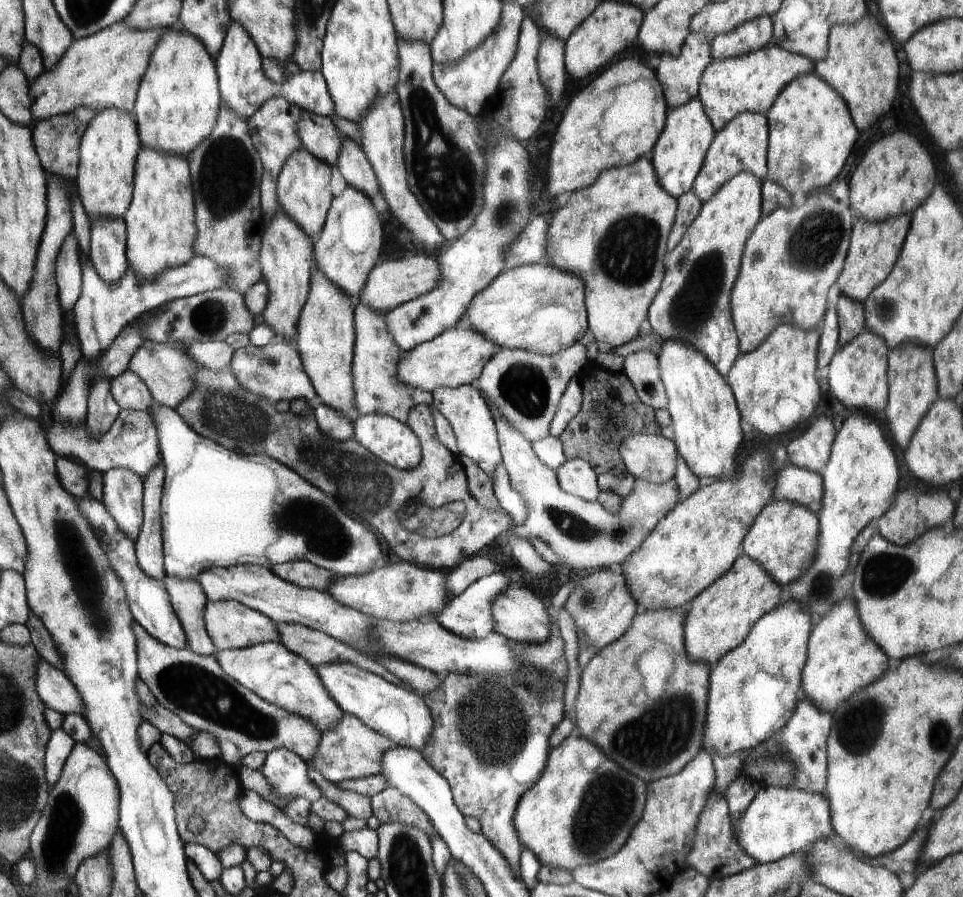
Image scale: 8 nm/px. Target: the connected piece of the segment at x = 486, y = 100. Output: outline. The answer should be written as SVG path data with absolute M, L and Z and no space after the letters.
M503 2L503 18L500 19L498 31L494 35L490 35L482 45L467 54L457 65L434 63L433 73L438 88L456 108L464 109L473 117L479 117L491 108L502 76L517 54L526 12L520 5Z

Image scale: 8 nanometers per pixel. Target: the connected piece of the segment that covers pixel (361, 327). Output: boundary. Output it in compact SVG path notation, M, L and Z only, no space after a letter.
M358 301L354 319L356 342L352 372L355 378L355 405L359 414L388 415L407 424L411 411L420 405L431 405L433 396L426 391L413 389L399 380L400 347L387 328L387 313L373 309L364 301Z

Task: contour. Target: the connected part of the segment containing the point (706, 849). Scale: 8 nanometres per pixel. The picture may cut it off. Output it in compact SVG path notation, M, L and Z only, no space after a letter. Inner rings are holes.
M712 792L700 813L696 830L693 849L686 858L686 867L694 867L698 873L702 873L708 879L719 879L756 866L757 860L748 856L742 846L736 842L730 808L724 794Z

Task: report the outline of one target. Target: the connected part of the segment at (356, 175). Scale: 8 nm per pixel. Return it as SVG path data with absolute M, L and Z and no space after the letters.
M341 136L341 140L342 148L336 167L346 180L347 186L378 200L385 208L377 176L361 146L347 137Z

